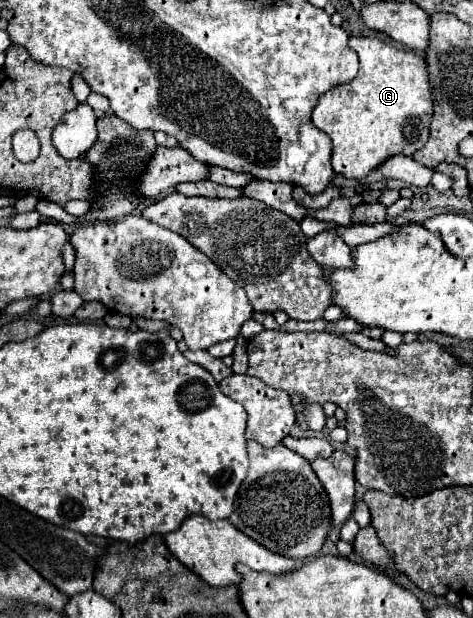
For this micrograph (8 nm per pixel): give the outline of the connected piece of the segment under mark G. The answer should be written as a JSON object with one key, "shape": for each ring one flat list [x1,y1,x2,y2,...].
{"shape":[[351,37,349,45,359,55,359,73,351,83,333,87,323,99,319,99,313,109,313,123,333,141,333,169,347,179,363,179,389,157,413,155,427,143,431,123,431,85,425,59,409,49,395,47,377,37]]}

